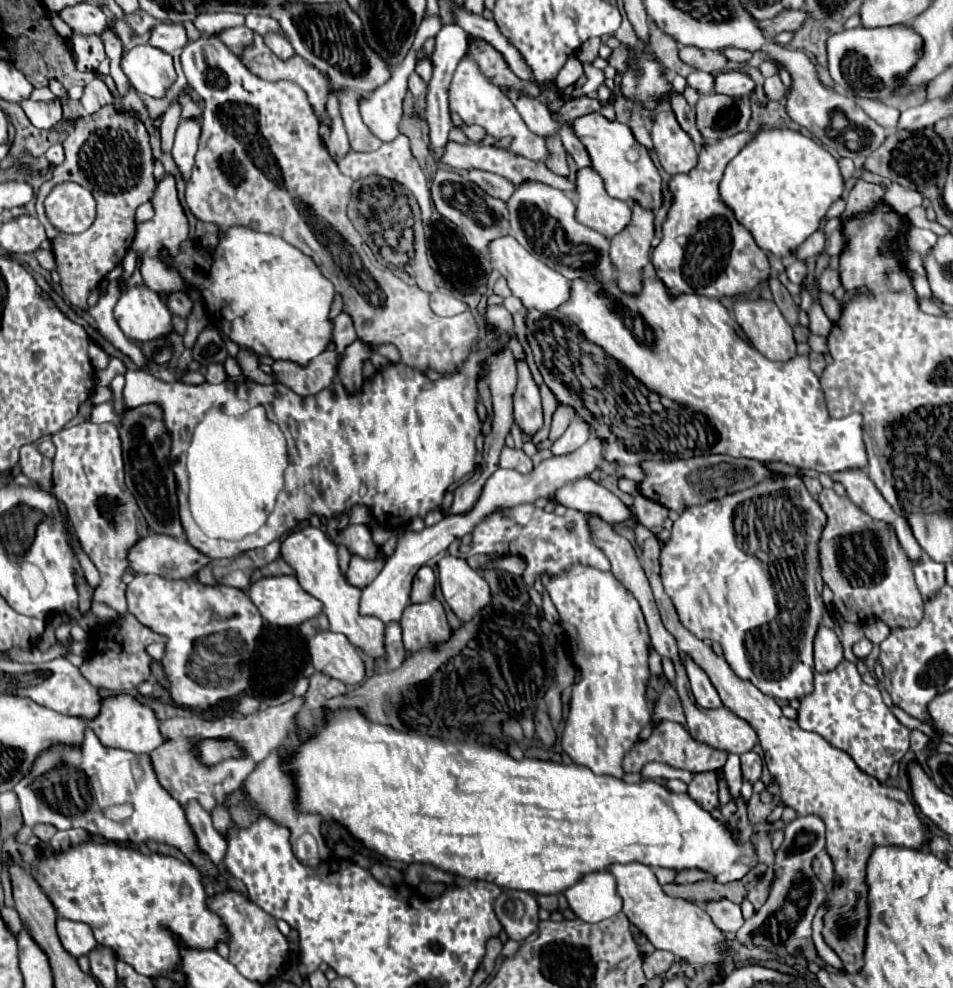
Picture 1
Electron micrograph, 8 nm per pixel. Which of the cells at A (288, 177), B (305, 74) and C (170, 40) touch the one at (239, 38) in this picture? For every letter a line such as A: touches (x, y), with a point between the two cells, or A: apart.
A: touches (226, 45)
B: touches (248, 43)
C: apart

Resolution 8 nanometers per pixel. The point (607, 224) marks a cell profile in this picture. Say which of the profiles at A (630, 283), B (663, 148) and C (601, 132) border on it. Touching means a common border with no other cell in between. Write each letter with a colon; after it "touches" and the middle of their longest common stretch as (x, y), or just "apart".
A: touches (628, 223)
B: apart
C: touches (604, 185)

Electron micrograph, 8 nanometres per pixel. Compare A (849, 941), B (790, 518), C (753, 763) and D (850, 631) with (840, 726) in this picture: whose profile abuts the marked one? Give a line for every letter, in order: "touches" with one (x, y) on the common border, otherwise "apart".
A: touches (840, 749)
B: touches (813, 687)
C: apart
D: touches (850, 661)

